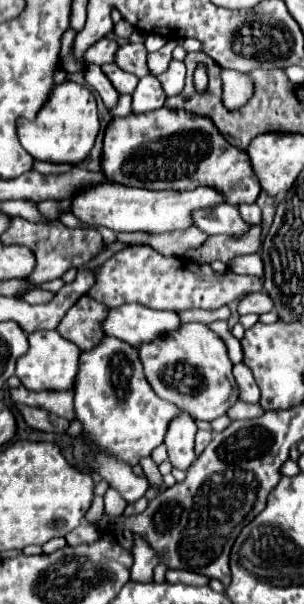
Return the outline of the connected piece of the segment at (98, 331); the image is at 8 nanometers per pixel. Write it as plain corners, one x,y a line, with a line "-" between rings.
81,296
63,316
57,330
63,338
75,342
81,350
93,350
103,340
103,320
107,318
109,308
91,300
89,296

